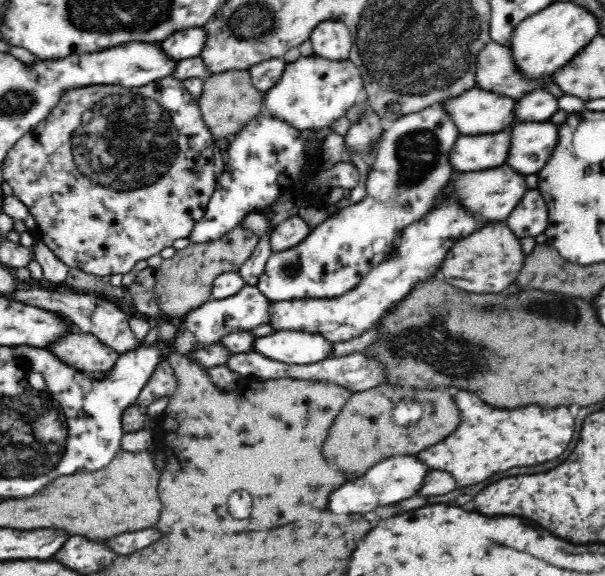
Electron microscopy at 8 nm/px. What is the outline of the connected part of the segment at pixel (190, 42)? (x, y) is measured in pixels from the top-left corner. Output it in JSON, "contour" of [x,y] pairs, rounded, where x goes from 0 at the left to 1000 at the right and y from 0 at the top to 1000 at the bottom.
{"contour":[[[314,47],[284,59],[279,68],[263,75],[284,102],[324,99],[340,82],[342,57],[336,47]]]}

